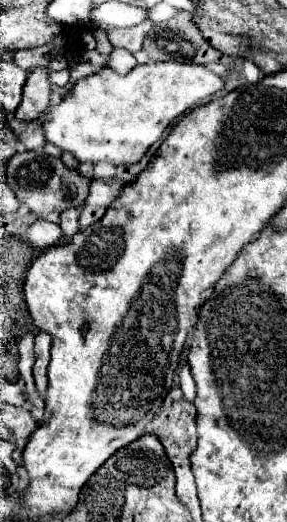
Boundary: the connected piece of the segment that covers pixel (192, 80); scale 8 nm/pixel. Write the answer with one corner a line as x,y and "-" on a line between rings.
137,64
125,76
119,76
111,68
101,68
77,80
61,102
49,110
41,128
49,144
73,154
79,162
109,162
113,166
133,164
161,138
163,130
175,118
219,88
223,88
223,80
197,64

